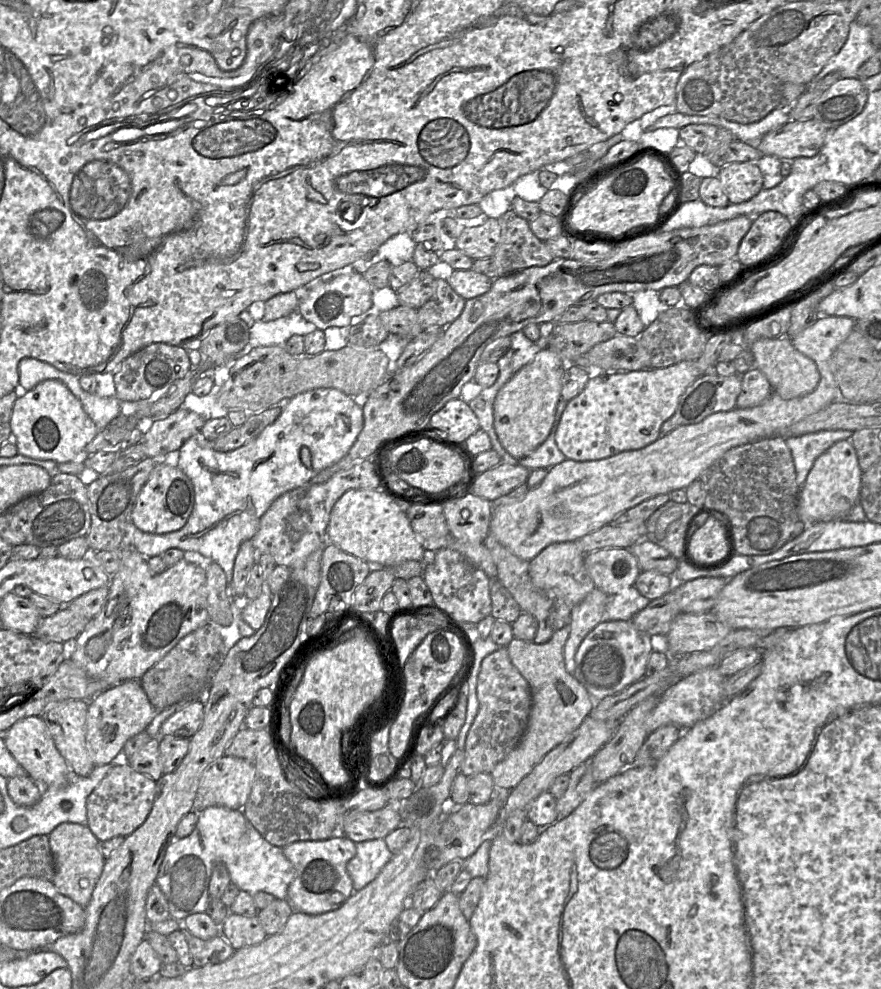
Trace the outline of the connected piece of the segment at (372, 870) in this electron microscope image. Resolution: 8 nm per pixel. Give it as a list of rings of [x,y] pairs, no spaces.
[[[384,839],[356,843],[356,855],[347,864],[353,890],[359,891],[372,882],[392,857]]]

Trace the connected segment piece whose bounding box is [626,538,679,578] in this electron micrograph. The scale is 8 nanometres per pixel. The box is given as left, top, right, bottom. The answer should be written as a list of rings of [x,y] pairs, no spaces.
[[[644,538],[626,549],[634,555],[641,571],[655,571],[673,578],[679,560],[661,546]]]

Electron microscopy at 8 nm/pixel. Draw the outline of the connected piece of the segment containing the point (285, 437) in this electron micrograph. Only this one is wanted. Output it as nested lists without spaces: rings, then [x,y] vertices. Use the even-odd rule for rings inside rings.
[[[318,388],[298,394],[283,404],[280,416],[256,438],[232,451],[219,452],[213,449],[211,443],[205,443],[201,437],[188,439],[172,457],[172,462],[195,486],[194,500],[197,506],[193,506],[182,528],[165,534],[143,532],[130,522],[126,527],[121,547],[131,547],[145,558],[162,555],[170,548],[178,548],[184,552],[198,552],[223,569],[229,584],[240,545],[245,540],[251,540],[256,534],[260,519],[271,503],[283,493],[305,485],[315,475],[337,463],[349,452],[363,429],[361,399],[363,398],[354,398],[334,388]],[[302,447],[308,448],[311,452],[310,465],[303,464],[300,459]]]

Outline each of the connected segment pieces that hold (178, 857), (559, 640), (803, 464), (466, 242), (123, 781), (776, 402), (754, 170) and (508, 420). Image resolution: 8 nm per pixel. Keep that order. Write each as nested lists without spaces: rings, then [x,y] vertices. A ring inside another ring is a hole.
[[[220,806],[205,808],[198,812],[198,820],[191,834],[175,839],[167,848],[155,883],[168,902],[170,917],[163,922],[150,924],[151,931],[168,936],[180,931],[183,920],[189,915],[206,911],[208,886],[215,863],[223,863],[231,883],[250,895],[265,892],[276,899],[287,900],[288,887],[295,877],[295,869],[283,854],[283,848],[268,843],[246,819],[242,810]]]
[[[567,625],[557,630],[544,644],[514,638],[507,646],[513,665],[529,684],[532,706],[520,742],[490,773],[498,789],[515,788],[547,753],[580,726],[594,707],[595,701],[565,668],[564,645],[568,637]]]
[[[823,430],[785,438],[793,457],[797,484],[800,489],[815,460],[836,442],[851,440],[853,432],[849,430]]]
[[[483,218],[477,227],[464,228],[456,239],[456,248],[472,260],[489,258],[500,240],[501,226],[495,218]]]
[[[121,752],[114,766],[87,799],[88,827],[100,842],[127,837],[147,819],[154,804],[156,782],[134,770]]]
[[[821,316],[817,321],[791,339],[793,346],[811,358],[820,373],[820,382],[809,394],[789,400],[781,398],[775,392],[762,404],[752,408],[735,407],[729,411],[713,413],[701,422],[682,425],[666,435],[661,435],[648,446],[623,451],[614,456],[593,461],[575,461],[565,459],[548,469],[542,483],[528,491],[523,500],[496,509],[490,522],[490,534],[519,558],[531,561],[545,547],[557,542],[575,542],[587,534],[608,525],[619,514],[639,503],[660,494],[669,494],[677,489],[686,489],[699,479],[703,471],[718,460],[731,448],[759,439],[780,435],[792,424],[825,408],[839,399],[839,388],[830,369],[830,359],[836,348],[849,336],[856,320],[846,316]]]
[[[754,162],[725,165],[718,178],[730,204],[746,202],[763,189],[764,175]]]
[[[545,348],[498,391],[493,404],[494,429],[499,442],[511,456],[524,457],[547,439],[561,398],[562,376],[566,365],[557,353]]]

